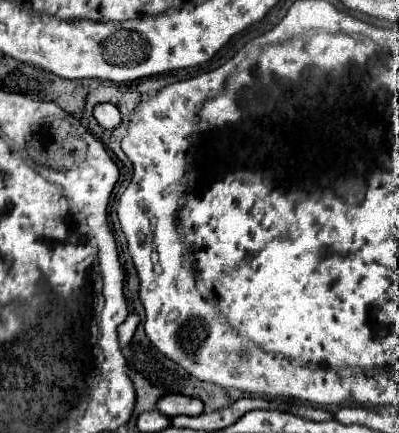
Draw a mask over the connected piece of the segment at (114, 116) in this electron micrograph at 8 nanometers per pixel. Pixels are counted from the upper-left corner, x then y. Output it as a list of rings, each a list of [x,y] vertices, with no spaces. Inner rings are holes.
[[[100,103],[94,107],[94,119],[98,121],[100,127],[104,129],[114,129],[120,123],[120,111],[116,105],[110,103]]]

